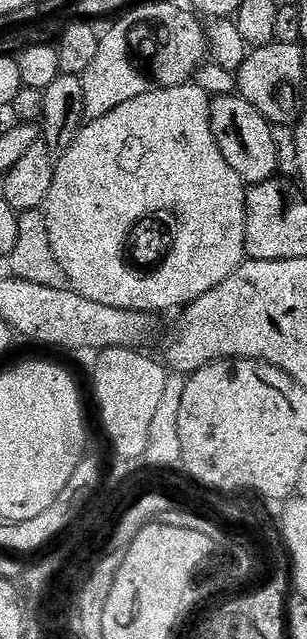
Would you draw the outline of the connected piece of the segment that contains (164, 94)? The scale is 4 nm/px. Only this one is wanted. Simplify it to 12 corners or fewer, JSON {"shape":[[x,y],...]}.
{"shape":[[195,83],[87,122],[42,212],[69,286],[191,305],[246,260]]}

